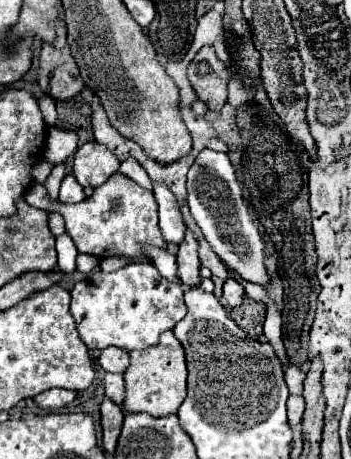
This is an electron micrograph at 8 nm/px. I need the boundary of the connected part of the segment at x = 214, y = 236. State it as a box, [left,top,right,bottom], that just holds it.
[187,150,269,284]

